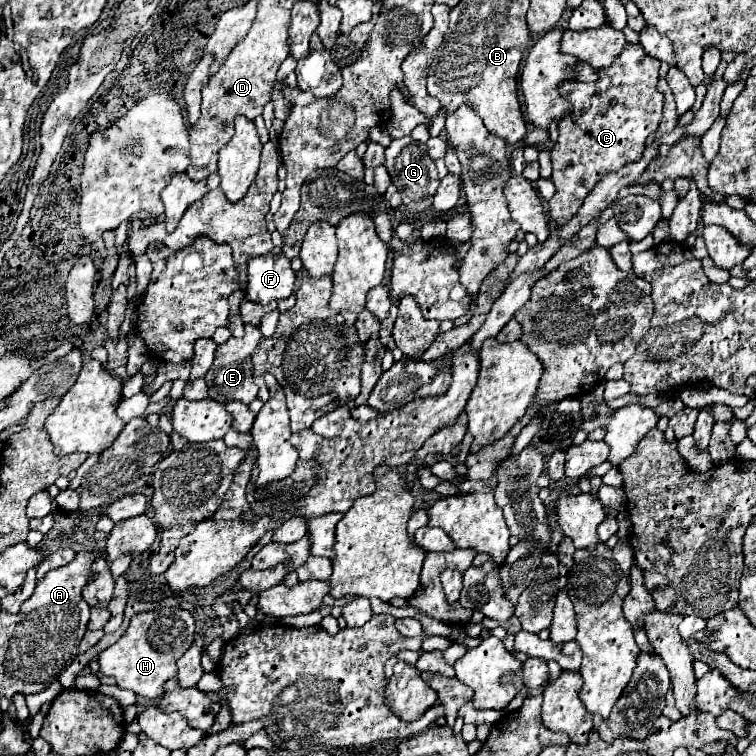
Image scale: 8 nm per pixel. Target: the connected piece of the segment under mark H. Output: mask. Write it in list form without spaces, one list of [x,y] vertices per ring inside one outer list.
[[[181,606],[151,610],[133,616],[127,632],[113,646],[99,654],[101,672],[105,676],[113,676],[119,688],[129,688],[137,696],[159,698],[163,696],[163,684],[177,676],[177,660],[193,644],[193,634],[193,616]]]

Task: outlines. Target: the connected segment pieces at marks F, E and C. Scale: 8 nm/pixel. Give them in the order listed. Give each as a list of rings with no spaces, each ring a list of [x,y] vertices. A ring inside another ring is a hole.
[[[273,248],[267,256],[257,256],[247,262],[245,296],[261,306],[273,300],[287,300],[295,288],[295,270],[281,248]]]
[[[245,324],[245,336],[243,338],[229,338],[227,342],[217,346],[215,352],[215,362],[211,366],[211,370],[207,372],[205,380],[209,386],[209,394],[211,400],[227,404],[231,400],[241,400],[245,404],[251,404],[257,398],[257,386],[253,384],[253,364],[251,364],[251,352],[255,350],[255,346],[261,340],[261,332],[257,326],[249,326]]]
[[[627,44],[619,58],[615,58],[615,64],[611,68],[599,70],[597,82],[565,82],[559,86],[559,92],[571,100],[571,112],[563,122],[559,122],[559,142],[551,150],[551,162],[553,162],[553,184],[557,188],[557,194],[549,200],[549,216],[555,224],[565,224],[575,216],[579,210],[579,204],[583,204],[587,192],[607,174],[617,172],[627,162],[635,162],[641,158],[649,134],[659,126],[663,118],[663,94],[657,90],[659,80],[659,60],[653,56],[647,56],[639,44]]]

